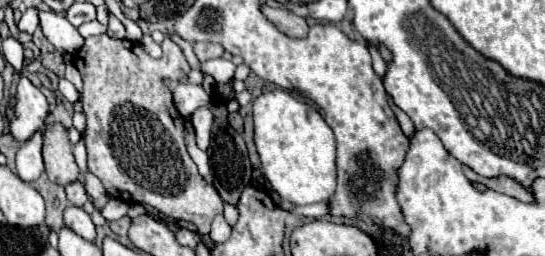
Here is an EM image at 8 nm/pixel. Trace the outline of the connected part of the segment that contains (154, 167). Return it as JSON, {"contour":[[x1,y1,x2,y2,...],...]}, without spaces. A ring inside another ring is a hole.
{"contour":[[107,34,85,38,83,48,75,54,75,66,83,78,83,112,87,118,87,156,89,170,103,182,109,196,125,200,127,204,151,206,167,218,181,218,193,222,201,234,209,234,215,214,223,212,223,200,213,184,209,184,197,170,195,162,187,154,183,142,183,118,173,106,171,90,165,80,177,78,183,80,189,74,189,64,181,48,165,38,161,60,151,58,137,42,117,40]]}

